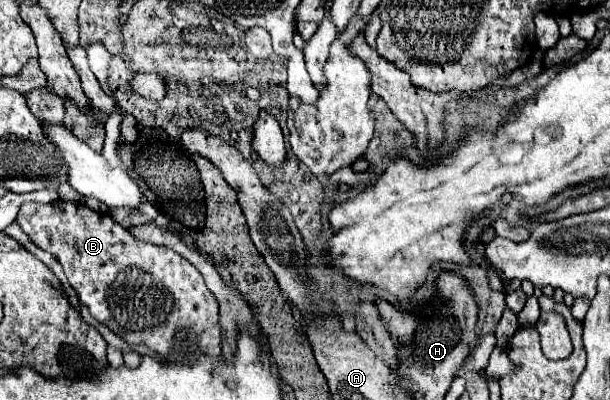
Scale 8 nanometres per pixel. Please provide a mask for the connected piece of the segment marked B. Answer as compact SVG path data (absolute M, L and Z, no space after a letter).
M62 199L48 205L24 203L18 213L18 223L40 249L52 253L60 261L70 285L80 295L80 301L90 309L90 315L102 325L110 327L124 341L144 343L150 347L150 351L168 355L174 331L186 327L190 341L196 343L204 353L212 357L220 355L218 303L214 295L210 295L200 271L176 251L134 237L132 231L116 223L110 213L92 211L84 203L70 203Z

